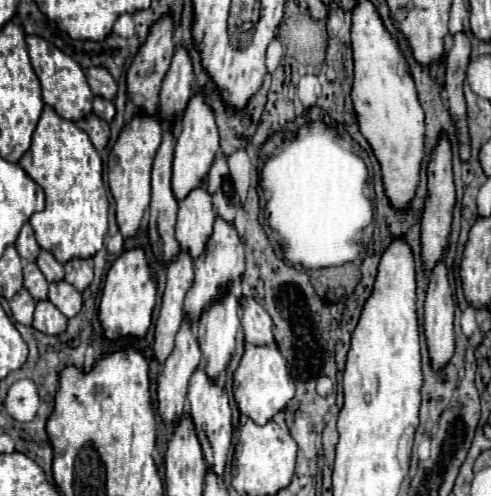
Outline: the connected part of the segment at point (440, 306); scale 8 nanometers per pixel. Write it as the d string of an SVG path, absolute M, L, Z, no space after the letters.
M441 261L429 275L427 299L425 299L425 341L429 359L433 359L433 367L441 367L441 363L449 363L455 353L455 331L453 331L453 297L447 281L447 269Z

